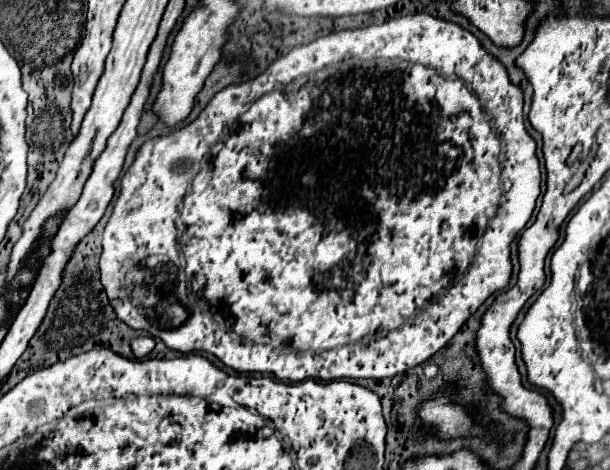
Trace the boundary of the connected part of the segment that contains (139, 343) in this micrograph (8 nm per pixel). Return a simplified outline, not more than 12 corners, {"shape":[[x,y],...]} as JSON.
{"shape":[[136,336],[130,342],[132,354],[144,358],[154,348],[150,336]]}

